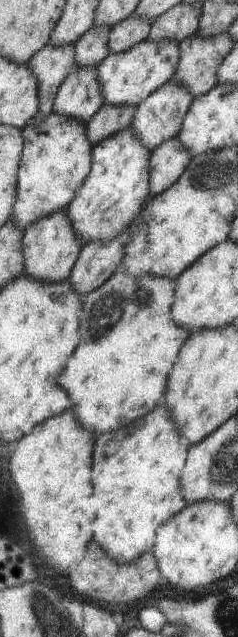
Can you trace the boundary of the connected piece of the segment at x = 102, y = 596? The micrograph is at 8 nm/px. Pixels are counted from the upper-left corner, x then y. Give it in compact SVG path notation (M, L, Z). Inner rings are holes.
M90 543L90 551L86 551L82 563L78 563L78 567L72 573L69 572L69 576L71 587L78 595L77 599L95 602L104 608L111 605L112 609L116 605L126 605L148 597L158 585L166 583L153 550L139 555L135 560L122 563L111 558L96 543Z

